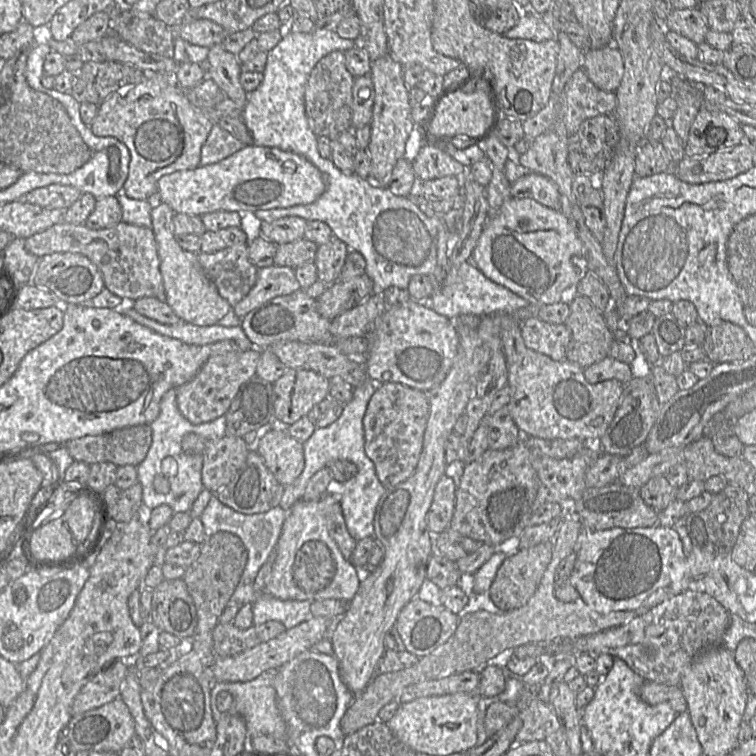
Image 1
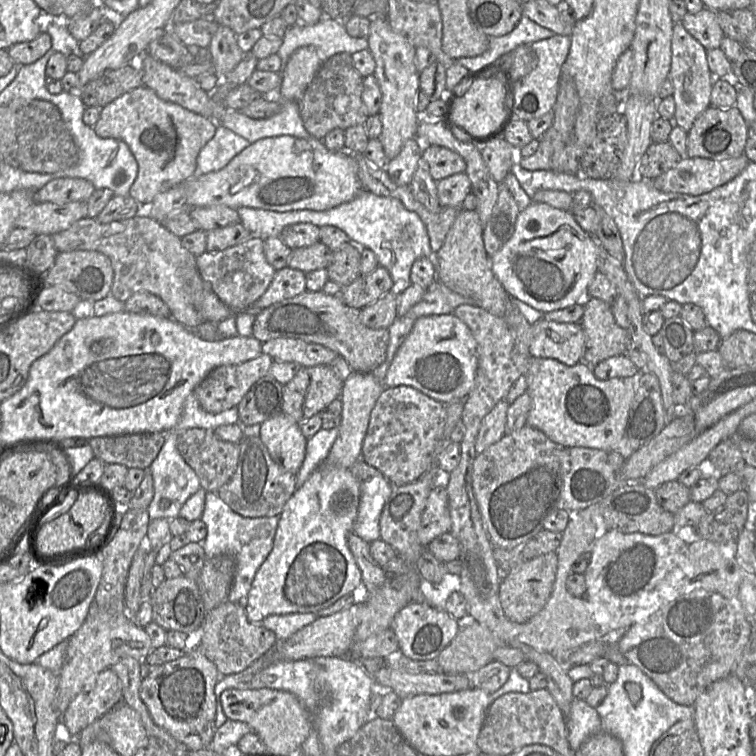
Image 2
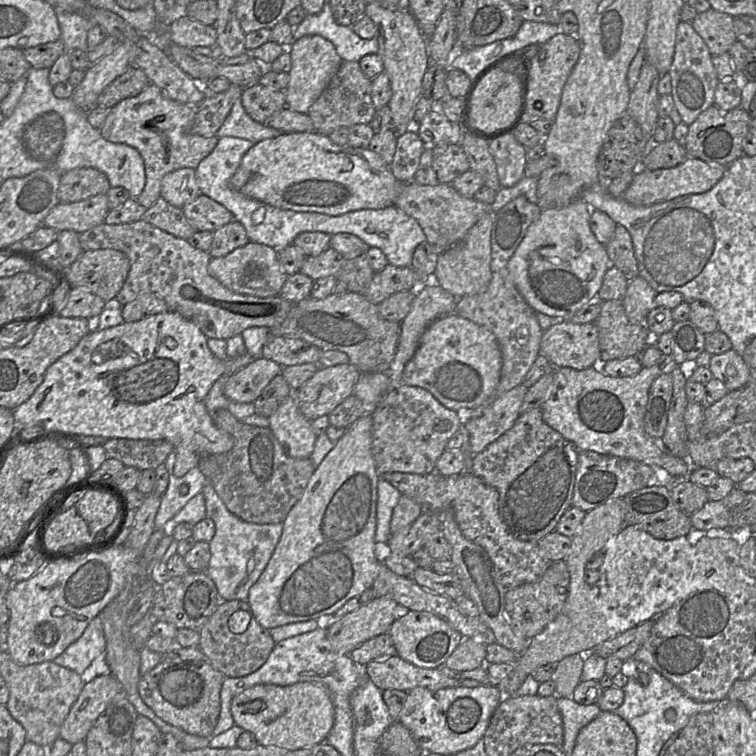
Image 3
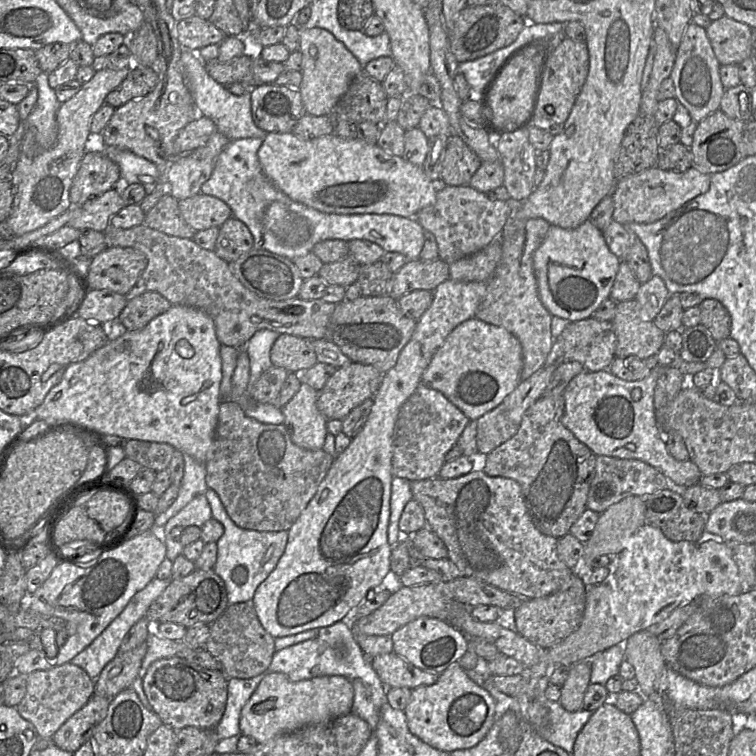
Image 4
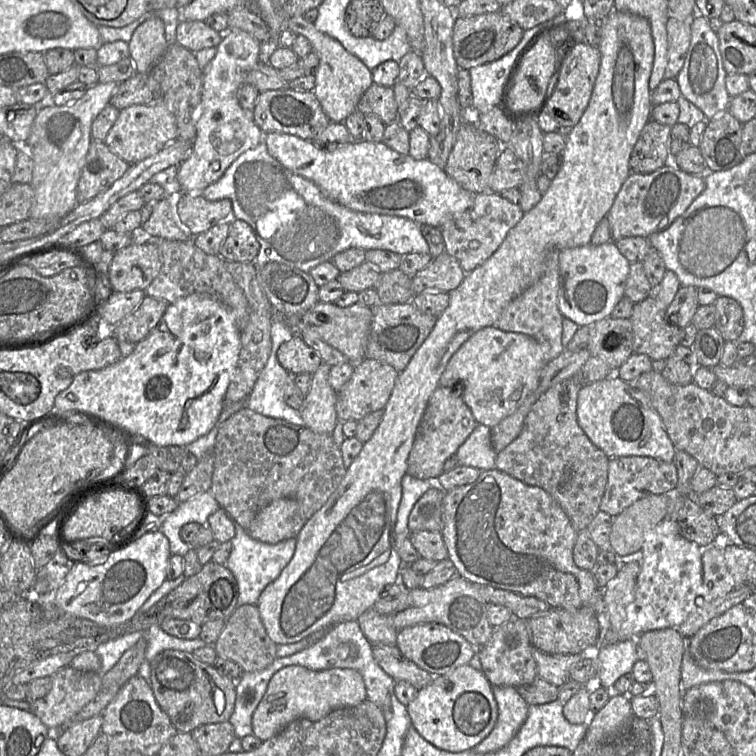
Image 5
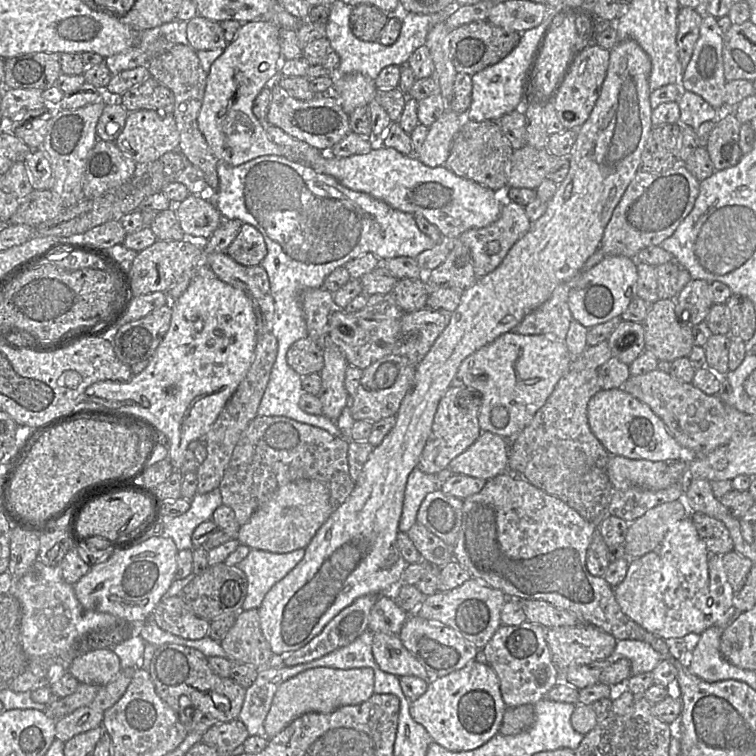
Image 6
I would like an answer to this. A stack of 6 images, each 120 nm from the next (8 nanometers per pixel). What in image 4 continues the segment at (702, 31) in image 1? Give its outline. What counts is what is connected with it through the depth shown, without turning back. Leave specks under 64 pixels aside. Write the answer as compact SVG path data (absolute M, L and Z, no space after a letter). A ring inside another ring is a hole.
M724 15L705 29L720 65L739 65L754 55L752 28Z

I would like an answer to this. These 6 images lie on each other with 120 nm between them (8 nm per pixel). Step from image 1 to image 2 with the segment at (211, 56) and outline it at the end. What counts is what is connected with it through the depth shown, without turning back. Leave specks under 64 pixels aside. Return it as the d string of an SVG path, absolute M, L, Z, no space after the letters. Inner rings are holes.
M219 25L208 47L215 74L221 79L231 73L246 54L237 44L237 34L224 25Z

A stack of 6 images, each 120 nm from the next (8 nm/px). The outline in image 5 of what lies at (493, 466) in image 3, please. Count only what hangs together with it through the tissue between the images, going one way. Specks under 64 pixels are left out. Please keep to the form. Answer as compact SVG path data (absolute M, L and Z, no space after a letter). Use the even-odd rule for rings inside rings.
M568 378L542 393L527 413L519 435L505 449L497 452L495 460L496 469L546 491L564 510L577 532L587 530L600 511L610 459L591 442L578 424L577 397L582 386L576 379Z

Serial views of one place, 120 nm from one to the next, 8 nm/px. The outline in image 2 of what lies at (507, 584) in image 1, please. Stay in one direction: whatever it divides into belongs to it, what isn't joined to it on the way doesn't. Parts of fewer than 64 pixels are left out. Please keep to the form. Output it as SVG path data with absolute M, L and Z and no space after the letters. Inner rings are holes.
M549 552L523 561L502 578L499 599L504 614L510 621L524 624L543 609L553 590L557 565L557 552Z

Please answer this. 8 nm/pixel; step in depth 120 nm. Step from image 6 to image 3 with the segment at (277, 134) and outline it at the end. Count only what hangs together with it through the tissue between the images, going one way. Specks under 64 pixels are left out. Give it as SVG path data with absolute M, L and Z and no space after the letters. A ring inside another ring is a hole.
M290 132L264 139L253 145L243 156L229 186L271 206L299 212L318 212L331 216L360 209L382 209L395 205L400 182L391 172L389 164L369 148L338 145L329 136L311 132Z

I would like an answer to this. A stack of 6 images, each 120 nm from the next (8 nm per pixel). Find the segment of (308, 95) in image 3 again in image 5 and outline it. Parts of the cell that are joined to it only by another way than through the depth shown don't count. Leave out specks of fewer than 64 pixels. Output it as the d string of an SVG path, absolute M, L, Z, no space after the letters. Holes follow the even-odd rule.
M303 16L288 18L285 28L292 30L297 35L303 35L311 43L313 52L319 57L319 65L314 73L316 83L313 92L331 122L344 122L357 110L360 98L374 83L372 71L358 57L348 52L338 40L319 31Z

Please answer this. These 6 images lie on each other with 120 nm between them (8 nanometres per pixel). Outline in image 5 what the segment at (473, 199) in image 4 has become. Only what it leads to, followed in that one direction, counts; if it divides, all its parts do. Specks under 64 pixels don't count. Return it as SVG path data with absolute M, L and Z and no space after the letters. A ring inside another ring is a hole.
M476 193L473 205L467 211L440 227L445 251L458 260L466 273L471 272L498 249L508 232L522 219L523 215L524 211L519 204L503 198L500 193Z

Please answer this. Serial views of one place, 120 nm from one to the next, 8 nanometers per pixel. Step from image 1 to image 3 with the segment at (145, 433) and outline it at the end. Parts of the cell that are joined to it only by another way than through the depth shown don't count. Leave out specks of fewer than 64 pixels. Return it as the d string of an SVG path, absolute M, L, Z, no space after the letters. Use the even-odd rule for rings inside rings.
M113 438L102 446L107 458L121 461L124 466L142 470L155 469L173 451L173 446L165 440L141 440Z

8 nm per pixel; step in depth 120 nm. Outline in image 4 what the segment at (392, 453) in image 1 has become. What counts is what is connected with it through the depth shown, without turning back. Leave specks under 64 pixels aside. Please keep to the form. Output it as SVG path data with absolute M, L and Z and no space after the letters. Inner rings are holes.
M420 384L403 403L393 436L392 475L410 481L438 477L446 453L471 420L441 392Z

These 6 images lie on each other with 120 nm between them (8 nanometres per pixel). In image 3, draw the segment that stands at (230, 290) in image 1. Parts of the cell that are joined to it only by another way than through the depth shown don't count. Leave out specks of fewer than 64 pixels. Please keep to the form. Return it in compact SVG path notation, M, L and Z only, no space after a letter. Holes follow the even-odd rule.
M252 241L223 257L211 258L208 272L229 290L258 297L279 295L289 276L281 269L275 249Z

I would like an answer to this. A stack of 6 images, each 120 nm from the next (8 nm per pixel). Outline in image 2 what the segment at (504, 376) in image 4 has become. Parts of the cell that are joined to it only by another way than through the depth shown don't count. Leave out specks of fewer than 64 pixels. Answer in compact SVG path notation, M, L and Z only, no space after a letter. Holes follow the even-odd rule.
M453 313L418 318L405 337L383 379L385 387L411 386L443 404L463 400L474 387L477 343L469 327Z

